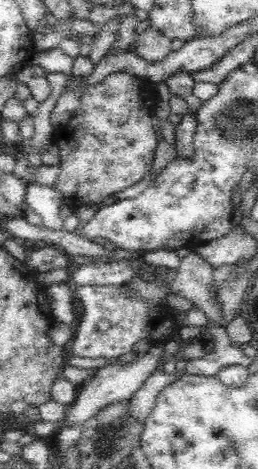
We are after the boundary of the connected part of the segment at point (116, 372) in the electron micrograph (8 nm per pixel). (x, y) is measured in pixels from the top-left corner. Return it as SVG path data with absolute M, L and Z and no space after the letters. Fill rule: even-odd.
M156 344L150 350L136 357L130 363L124 365L105 366L101 369L94 370L89 377L89 380L79 387L79 395L75 403L68 407L66 418L58 424L48 424L48 422L31 423L29 431L35 437L46 438L56 432L57 429L62 429L65 426L79 427L84 421L88 421L90 417L94 417L108 404L116 404L121 400L128 400L129 397L136 394L138 389L144 384L152 373L156 372L156 368L160 367L160 361L164 357L164 344Z

